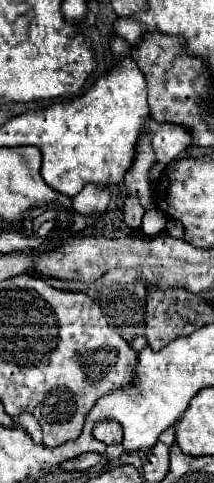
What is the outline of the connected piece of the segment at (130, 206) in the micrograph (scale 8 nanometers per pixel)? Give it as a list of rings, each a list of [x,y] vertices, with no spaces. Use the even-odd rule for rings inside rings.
[[[127,196],[127,200],[125,200],[125,212],[123,212],[125,224],[131,226],[131,228],[141,228],[143,214],[145,214],[145,210],[139,204],[139,200],[135,200],[135,196]]]

